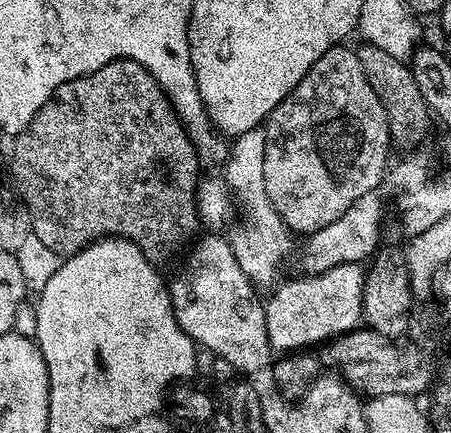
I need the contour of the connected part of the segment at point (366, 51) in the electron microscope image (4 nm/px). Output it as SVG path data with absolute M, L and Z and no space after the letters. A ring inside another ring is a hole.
M368 43L356 48L356 55L363 67L363 73L371 84L375 95L383 103L389 119L389 133L392 142L399 145L415 145L427 133L431 112L424 101L411 68L404 60L397 59L383 49Z

